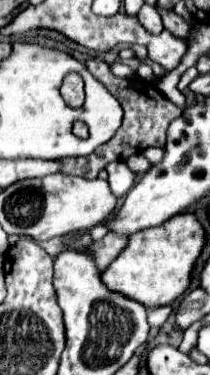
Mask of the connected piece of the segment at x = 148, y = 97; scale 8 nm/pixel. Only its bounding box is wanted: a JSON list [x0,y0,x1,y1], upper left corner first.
[61,59,179,179]

